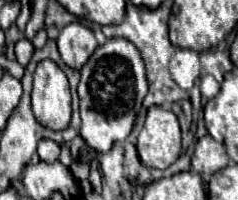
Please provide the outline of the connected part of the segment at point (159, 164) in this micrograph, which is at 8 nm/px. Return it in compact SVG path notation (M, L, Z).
M151 107L145 127L139 133L137 153L145 167L167 169L181 153L181 129L173 111Z

